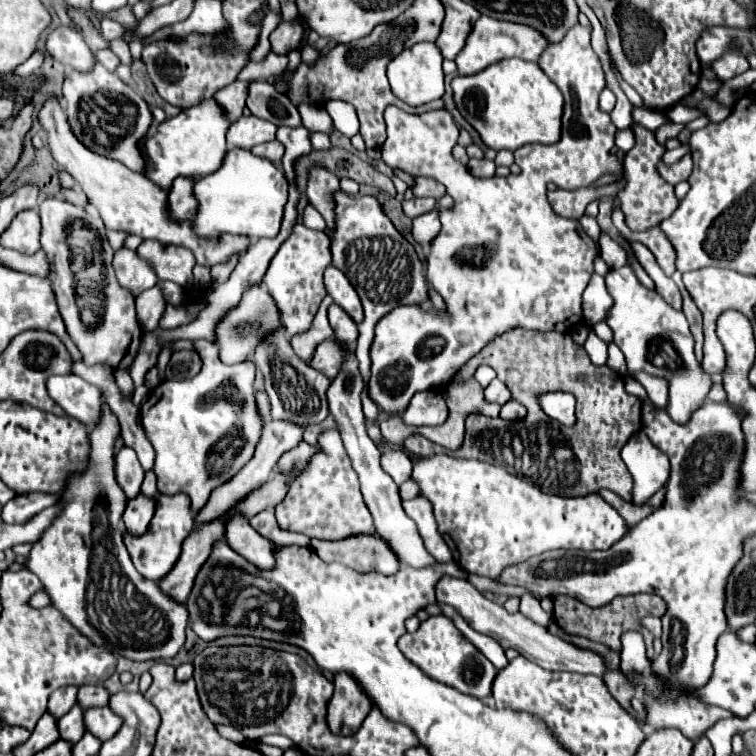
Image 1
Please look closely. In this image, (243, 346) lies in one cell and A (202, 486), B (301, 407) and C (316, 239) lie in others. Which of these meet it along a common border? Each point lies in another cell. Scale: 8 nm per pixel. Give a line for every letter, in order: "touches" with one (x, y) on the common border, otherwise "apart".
A: touches (224, 361)
B: touches (264, 338)
C: touches (274, 303)

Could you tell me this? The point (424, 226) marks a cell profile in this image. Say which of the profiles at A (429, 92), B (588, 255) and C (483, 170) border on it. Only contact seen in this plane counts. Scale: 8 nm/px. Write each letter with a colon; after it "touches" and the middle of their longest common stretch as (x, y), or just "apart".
A: apart
B: touches (440, 226)
C: apart

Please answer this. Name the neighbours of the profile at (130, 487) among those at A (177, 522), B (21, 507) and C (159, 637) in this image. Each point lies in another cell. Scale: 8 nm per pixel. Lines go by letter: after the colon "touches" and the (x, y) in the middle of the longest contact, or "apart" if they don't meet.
A: apart
B: apart
C: touches (115, 478)

